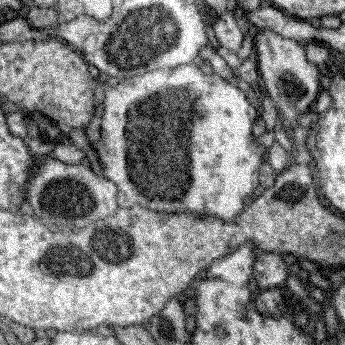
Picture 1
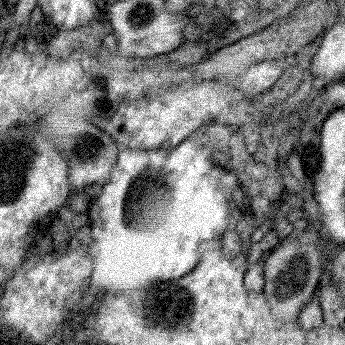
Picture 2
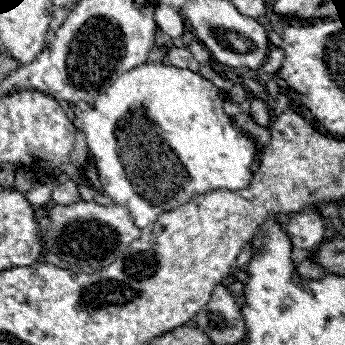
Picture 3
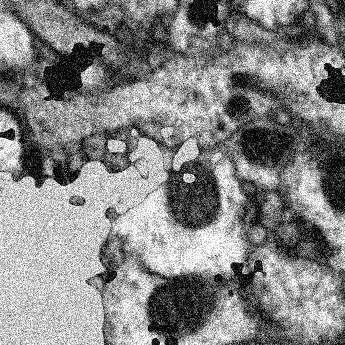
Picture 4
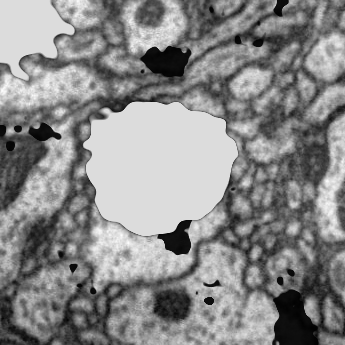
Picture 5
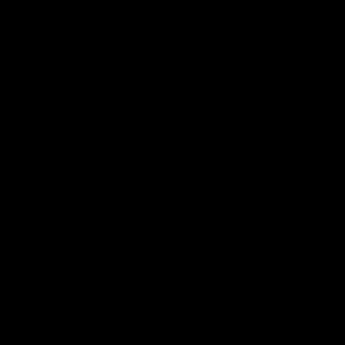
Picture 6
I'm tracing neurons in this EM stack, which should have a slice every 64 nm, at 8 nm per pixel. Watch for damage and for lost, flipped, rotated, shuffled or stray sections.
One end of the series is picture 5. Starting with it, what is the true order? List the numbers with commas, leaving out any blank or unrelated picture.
5, 2, 4, 3, 1

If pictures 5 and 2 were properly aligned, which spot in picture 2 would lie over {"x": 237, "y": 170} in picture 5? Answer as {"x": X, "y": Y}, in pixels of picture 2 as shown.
{"x": 236, "y": 164}

